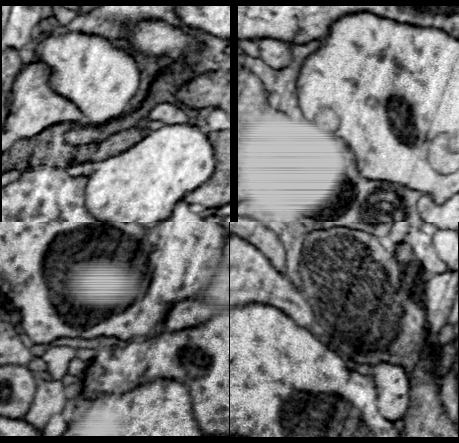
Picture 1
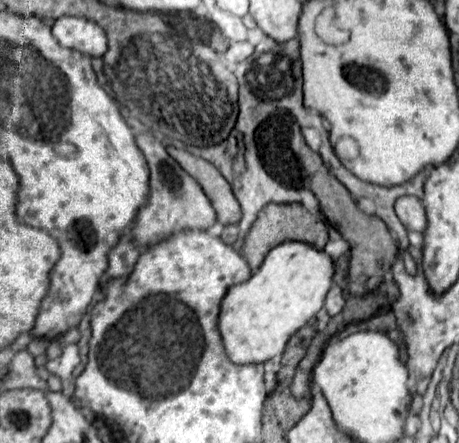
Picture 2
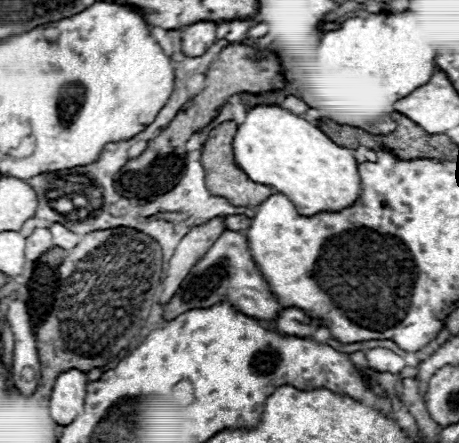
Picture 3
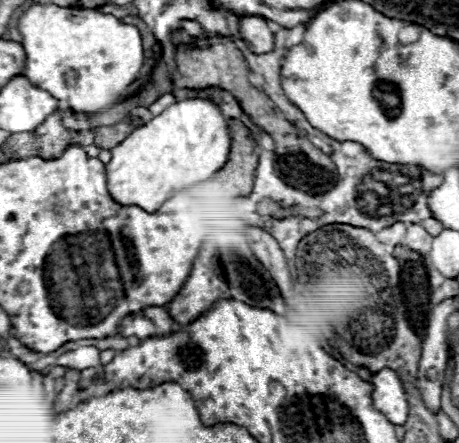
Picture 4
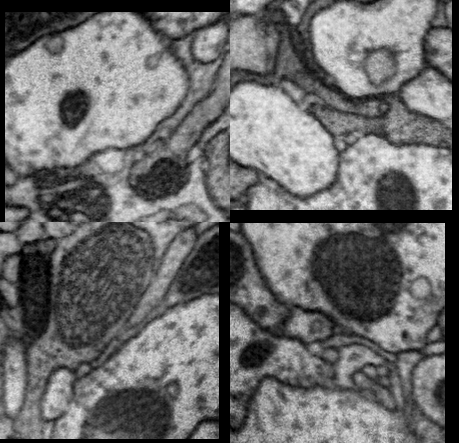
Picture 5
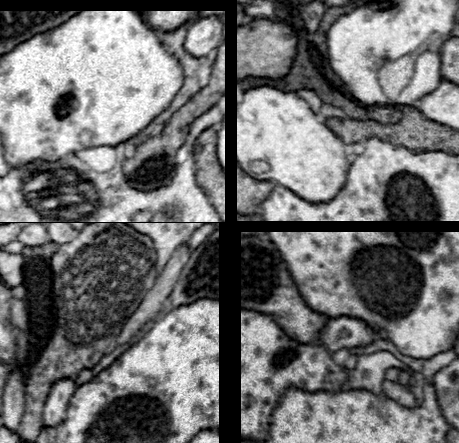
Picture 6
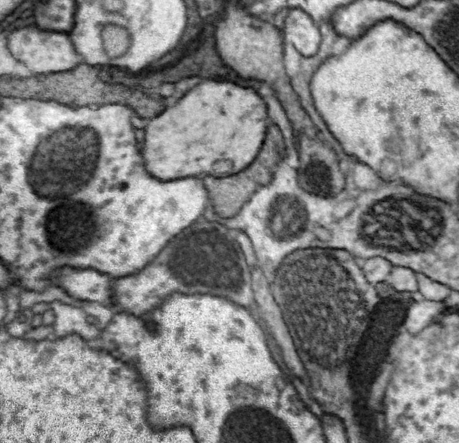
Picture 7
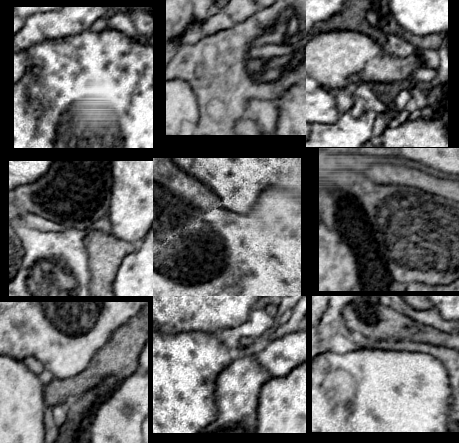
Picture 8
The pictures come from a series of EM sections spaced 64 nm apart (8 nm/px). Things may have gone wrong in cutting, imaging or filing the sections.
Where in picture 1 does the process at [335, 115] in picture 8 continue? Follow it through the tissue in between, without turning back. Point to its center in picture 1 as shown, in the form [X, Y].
[277, 55]

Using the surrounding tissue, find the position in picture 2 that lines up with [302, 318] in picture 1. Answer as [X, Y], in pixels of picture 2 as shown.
[138, 133]

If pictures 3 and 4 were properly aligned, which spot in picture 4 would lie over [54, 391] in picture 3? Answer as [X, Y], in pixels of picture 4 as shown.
[404, 391]

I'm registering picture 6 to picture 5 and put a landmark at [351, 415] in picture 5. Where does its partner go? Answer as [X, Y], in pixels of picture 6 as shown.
[376, 424]

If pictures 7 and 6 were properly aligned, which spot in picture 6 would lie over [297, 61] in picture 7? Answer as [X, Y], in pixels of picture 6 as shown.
[201, 60]

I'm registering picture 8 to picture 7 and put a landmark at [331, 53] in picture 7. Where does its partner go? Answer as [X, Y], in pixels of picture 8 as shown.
[448, 398]

